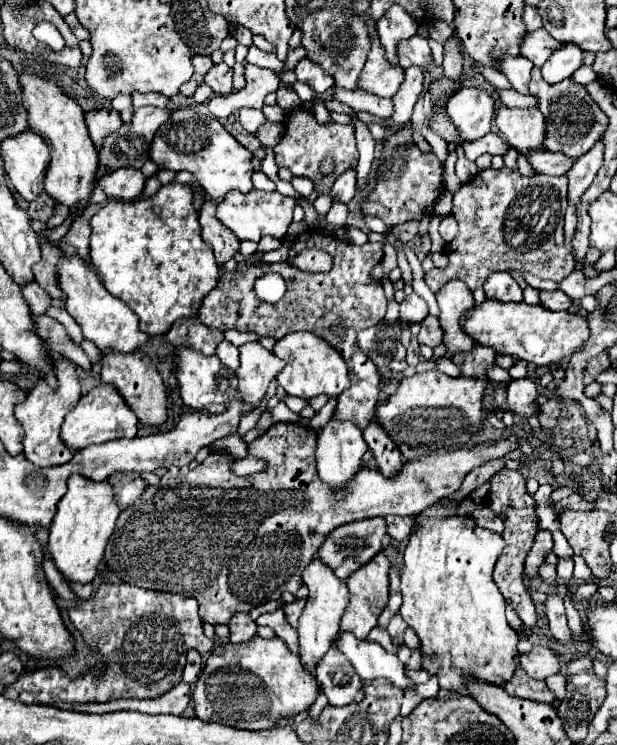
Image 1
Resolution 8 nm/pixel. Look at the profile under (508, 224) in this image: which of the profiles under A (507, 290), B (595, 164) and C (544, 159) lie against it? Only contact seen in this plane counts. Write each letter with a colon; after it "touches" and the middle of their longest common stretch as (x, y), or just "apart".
A: touches (493, 272)
B: touches (567, 188)
C: touches (551, 175)

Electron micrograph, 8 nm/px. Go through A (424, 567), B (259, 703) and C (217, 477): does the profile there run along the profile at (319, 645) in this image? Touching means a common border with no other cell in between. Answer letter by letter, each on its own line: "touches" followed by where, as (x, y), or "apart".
A: apart
B: touches (303, 666)
C: touches (304, 568)

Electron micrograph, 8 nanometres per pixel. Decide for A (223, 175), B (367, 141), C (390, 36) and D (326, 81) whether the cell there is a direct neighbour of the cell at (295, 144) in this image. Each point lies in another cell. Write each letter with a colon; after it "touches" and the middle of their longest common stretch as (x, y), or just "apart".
A: apart
B: touches (355, 144)
C: apart
D: apart

